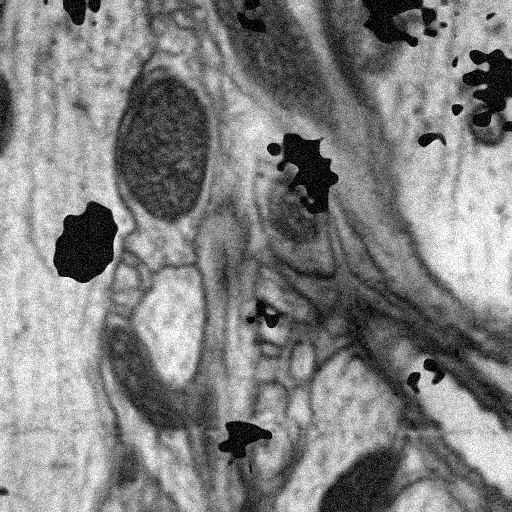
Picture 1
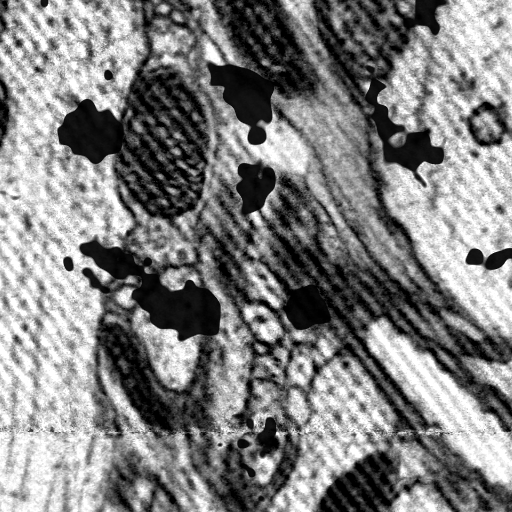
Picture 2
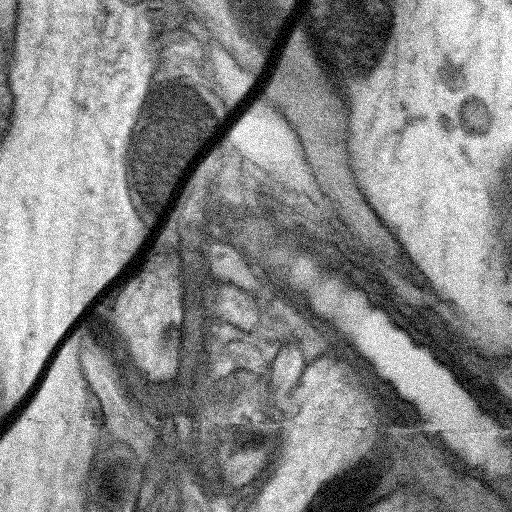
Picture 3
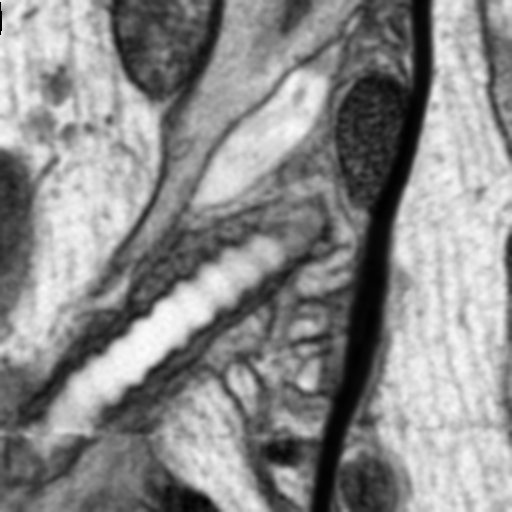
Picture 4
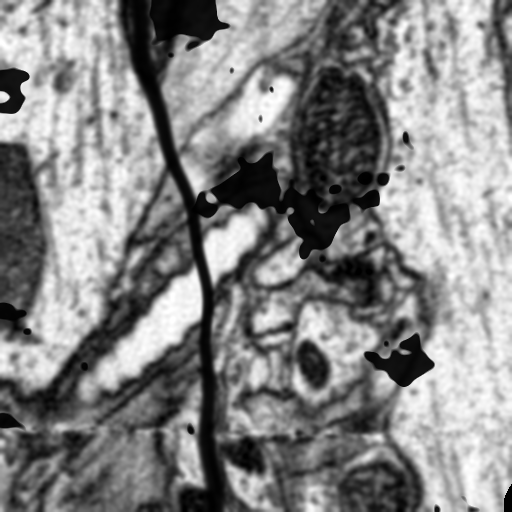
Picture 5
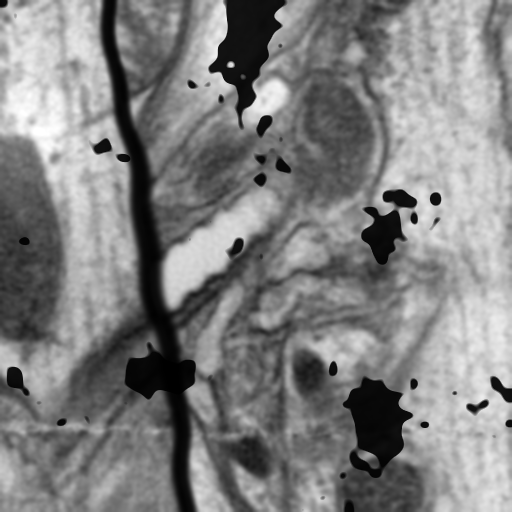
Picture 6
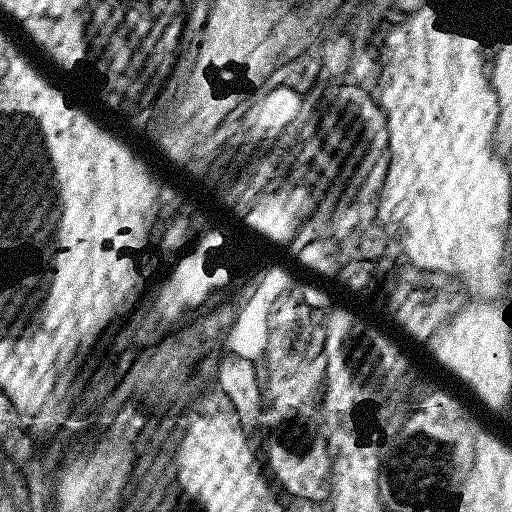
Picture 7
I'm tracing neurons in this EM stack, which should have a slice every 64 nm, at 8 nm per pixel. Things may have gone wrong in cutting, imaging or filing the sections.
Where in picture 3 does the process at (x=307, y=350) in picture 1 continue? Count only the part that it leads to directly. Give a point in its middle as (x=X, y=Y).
(x=284, y=374)

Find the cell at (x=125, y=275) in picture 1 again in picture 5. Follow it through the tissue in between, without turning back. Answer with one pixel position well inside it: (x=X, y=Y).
(x=404, y=281)

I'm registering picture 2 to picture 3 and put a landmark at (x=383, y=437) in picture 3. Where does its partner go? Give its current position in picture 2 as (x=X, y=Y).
(x=388, y=441)

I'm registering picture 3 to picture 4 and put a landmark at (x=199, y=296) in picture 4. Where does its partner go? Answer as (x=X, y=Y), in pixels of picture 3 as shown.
(x=322, y=286)

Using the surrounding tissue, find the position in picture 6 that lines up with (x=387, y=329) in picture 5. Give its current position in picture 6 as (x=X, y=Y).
(x=381, y=329)

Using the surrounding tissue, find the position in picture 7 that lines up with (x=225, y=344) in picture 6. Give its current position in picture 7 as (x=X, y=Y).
(x=269, y=321)

